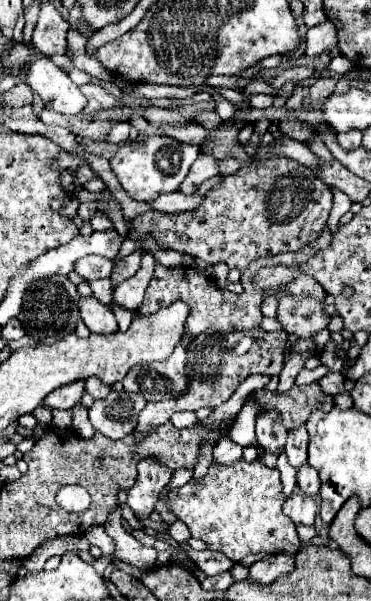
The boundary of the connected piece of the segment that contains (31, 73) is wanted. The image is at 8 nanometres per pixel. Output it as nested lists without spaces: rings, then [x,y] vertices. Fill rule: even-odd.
[[[47,56],[31,62],[19,72],[19,76],[35,94],[39,94],[45,108],[49,110],[75,116],[87,104],[87,98],[83,96],[79,86],[73,84],[69,74]]]

